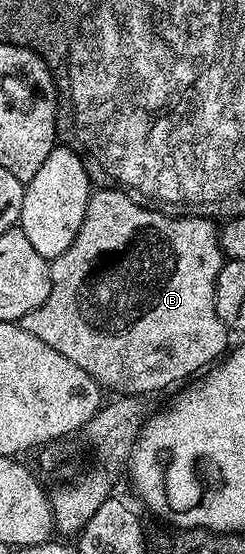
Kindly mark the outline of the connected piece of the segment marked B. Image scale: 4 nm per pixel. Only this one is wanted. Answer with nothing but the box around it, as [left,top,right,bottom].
[21,190,229,397]

